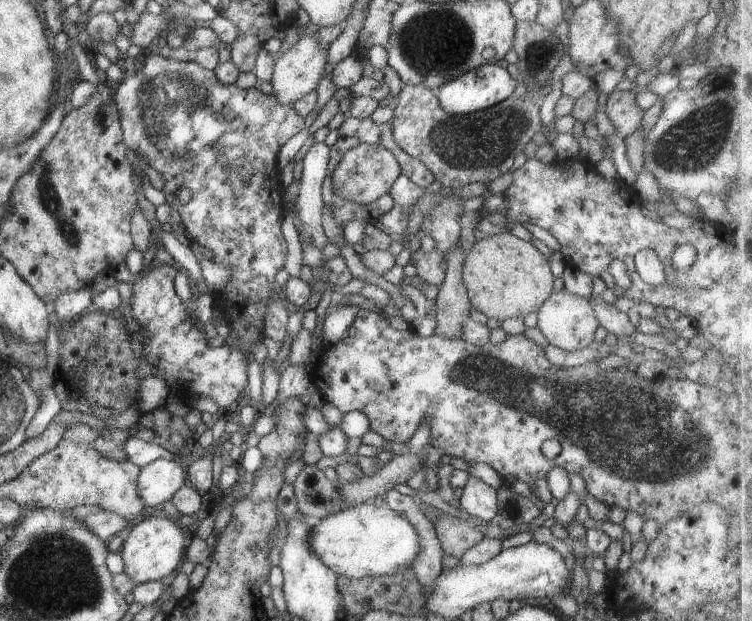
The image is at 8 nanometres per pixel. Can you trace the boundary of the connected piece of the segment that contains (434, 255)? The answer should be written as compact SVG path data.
M420 248L410 255L408 263L416 268L418 278L426 284L439 288L444 282L447 262L440 251L432 249L425 252Z

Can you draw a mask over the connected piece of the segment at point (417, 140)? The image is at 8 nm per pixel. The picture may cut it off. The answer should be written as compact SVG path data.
M403 85L396 100L394 116L390 122L394 140L407 155L422 162L434 180L440 181L446 188L461 189L472 182L490 185L492 180L502 177L512 168L514 157L524 150L524 146L532 141L532 136L543 126L540 121L540 104L524 92L516 92L490 108L466 115L447 113L439 105L435 92L422 85Z

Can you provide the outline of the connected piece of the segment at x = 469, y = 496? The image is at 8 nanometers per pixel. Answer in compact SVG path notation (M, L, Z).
M470 475L459 498L461 509L466 510L472 519L481 518L484 522L492 522L498 512L496 492L481 479Z

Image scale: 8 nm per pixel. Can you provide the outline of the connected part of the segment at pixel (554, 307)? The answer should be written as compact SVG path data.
M565 290L552 293L537 310L537 327L549 340L549 344L568 352L578 352L594 341L596 330L601 324L589 299L574 296Z

